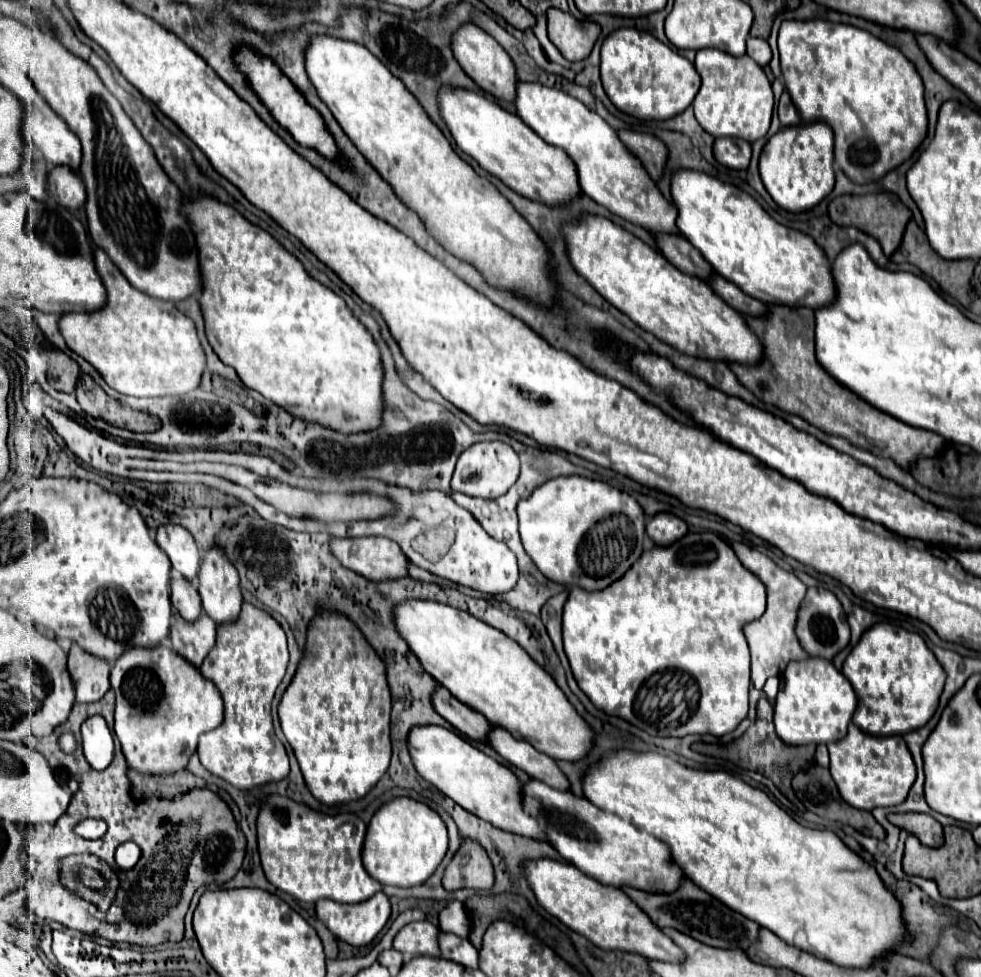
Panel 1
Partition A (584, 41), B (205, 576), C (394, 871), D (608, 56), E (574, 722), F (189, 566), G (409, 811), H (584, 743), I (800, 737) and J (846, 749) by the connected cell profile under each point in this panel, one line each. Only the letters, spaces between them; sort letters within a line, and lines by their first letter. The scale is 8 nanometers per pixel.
A
B
C G
D
E H
F
I
J

